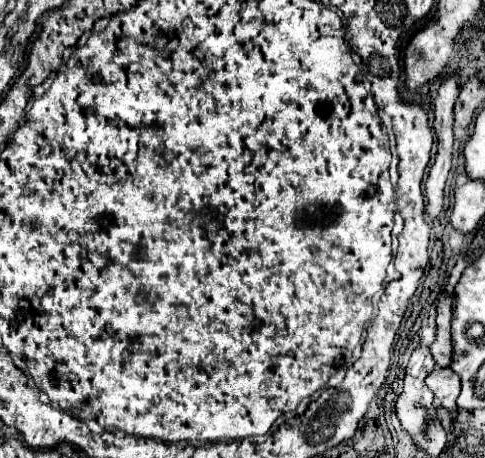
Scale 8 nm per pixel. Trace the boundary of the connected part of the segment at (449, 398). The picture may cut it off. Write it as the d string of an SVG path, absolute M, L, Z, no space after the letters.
M436 368L428 374L426 386L432 390L434 398L438 398L438 404L446 410L456 408L456 398L460 394L460 378L448 370L448 368Z

